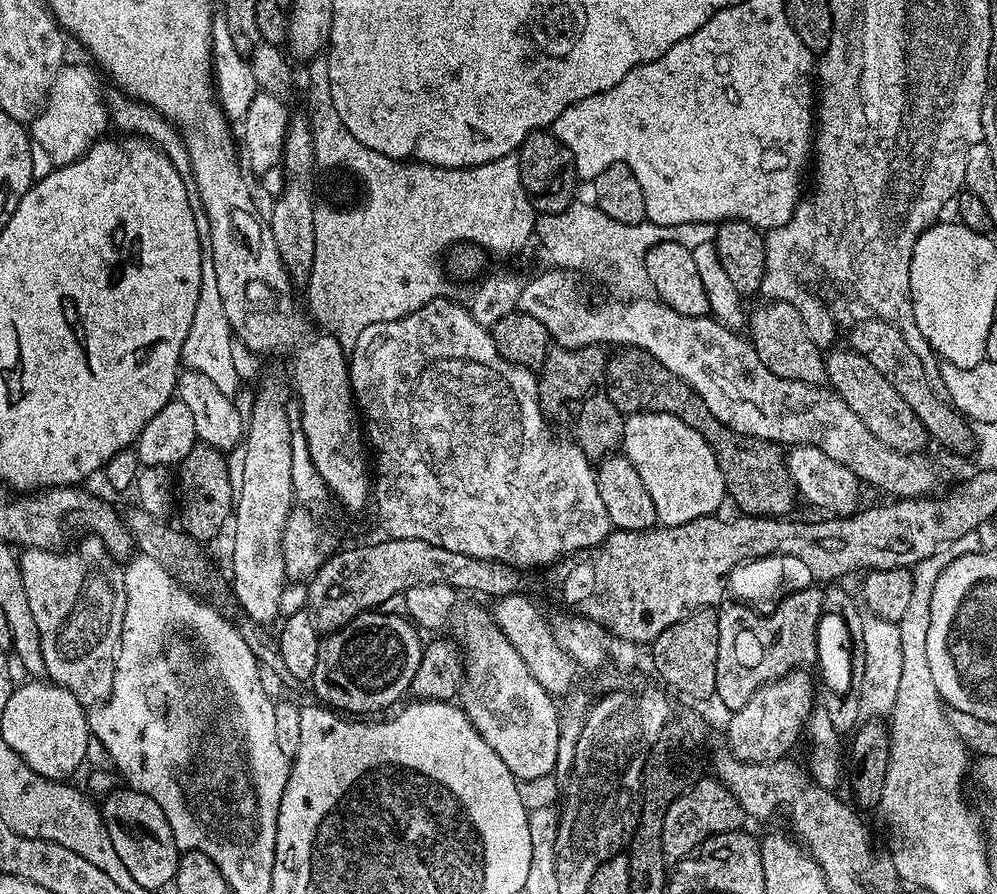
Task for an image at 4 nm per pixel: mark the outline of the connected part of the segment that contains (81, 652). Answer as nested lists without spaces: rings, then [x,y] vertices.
[[[88,534],[85,537],[85,540],[73,552],[60,552],[64,550],[53,550],[51,548],[24,548],[19,553],[18,563],[22,574],[22,586],[26,586],[26,598],[30,598],[30,610],[34,610],[34,623],[38,626],[38,634],[42,642],[42,658],[46,658],[47,679],[51,683],[60,685],[61,688],[70,690],[70,694],[74,694],[74,698],[78,698],[80,704],[95,706],[104,703],[108,695],[112,693],[116,648],[120,644],[122,618],[126,614],[126,582],[124,581],[124,568],[121,561],[108,553],[106,546],[97,536]]]

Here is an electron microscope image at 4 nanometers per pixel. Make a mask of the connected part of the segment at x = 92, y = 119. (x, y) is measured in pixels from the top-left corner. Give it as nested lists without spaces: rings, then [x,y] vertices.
[[[68,62],[57,70],[43,108],[35,120],[31,121],[30,139],[32,143],[42,146],[46,153],[50,154],[54,165],[59,166],[78,159],[91,144],[101,139],[107,133],[104,131],[109,131],[109,128],[108,111],[95,74],[80,64]]]

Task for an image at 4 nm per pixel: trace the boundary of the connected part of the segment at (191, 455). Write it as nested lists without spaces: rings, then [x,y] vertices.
[[[197,442],[178,465],[178,516],[180,512],[179,527],[191,540],[203,542],[212,540],[224,528],[224,523],[229,523],[234,512],[234,476],[228,473],[228,459],[225,453],[214,446]]]

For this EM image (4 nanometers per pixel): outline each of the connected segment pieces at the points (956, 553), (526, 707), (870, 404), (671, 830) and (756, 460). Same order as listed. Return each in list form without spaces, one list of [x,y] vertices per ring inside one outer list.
[[[979,531],[962,534],[958,542],[950,542],[942,550],[930,554],[930,558],[918,562],[911,569],[914,594],[910,598],[906,614],[902,614],[899,623],[899,641],[902,642],[902,678],[899,679],[897,702],[890,715],[891,722],[899,722],[900,719],[908,721],[912,717],[912,711],[920,712],[920,708],[924,708],[928,716],[936,716],[936,711],[942,707],[940,695],[934,688],[934,677],[930,674],[930,661],[926,655],[926,637],[930,631],[930,600],[934,595],[934,582],[938,582],[938,576],[942,574],[942,570],[946,570],[946,566],[950,566],[950,562],[971,552],[981,551],[980,535]]]
[[[484,608],[466,609],[456,632],[462,645],[464,662],[464,679],[458,688],[458,700],[470,722],[478,730],[478,734],[482,734],[486,746],[490,746],[490,750],[494,750],[494,754],[498,754],[498,758],[506,762],[510,774],[517,781],[540,780],[548,775],[551,777],[556,770],[561,722],[561,717],[556,716],[557,701],[552,693],[545,690],[542,682],[534,678],[534,674],[530,674],[526,662],[522,662],[522,654],[518,654],[514,646],[510,646],[510,642],[504,637],[504,631],[500,629],[489,609],[488,612]]]
[[[833,347],[833,352],[829,351],[824,358],[826,380],[832,391],[838,393],[842,402],[846,402],[846,406],[850,406],[850,410],[854,410],[862,422],[866,422],[874,438],[886,442],[886,446],[899,452],[919,453],[923,449],[920,447],[929,443],[930,437],[924,431],[918,414],[906,406],[902,394],[898,394],[898,390],[894,390],[894,386],[890,386],[890,382],[886,382],[886,378],[882,378],[882,374],[878,374],[878,370],[874,370],[866,358],[862,358],[862,354],[852,351],[851,347],[843,347]]]
[[[697,779],[688,791],[682,795],[666,810],[666,822],[662,826],[662,846],[664,847],[665,861],[675,862],[683,860],[693,850],[700,847],[700,843],[708,837],[719,832],[734,832],[745,823],[744,811],[740,803],[726,784],[719,779]]]
[[[628,346],[617,352],[620,353],[609,359],[606,382],[608,383],[610,402],[614,402],[614,406],[619,412],[625,414],[661,412],[662,414],[670,414],[674,418],[682,418],[682,422],[686,422],[686,426],[698,430],[698,434],[702,434],[702,438],[706,438],[706,442],[712,447],[712,453],[716,455],[716,461],[724,475],[724,491],[727,499],[733,500],[740,507],[737,509],[743,515],[774,516],[777,518],[789,515],[788,511],[795,506],[796,500],[798,501],[798,493],[790,478],[788,458],[781,445],[775,444],[772,440],[743,436],[730,430],[722,422],[718,422],[718,418],[714,418],[714,414],[710,414],[710,410],[706,410],[706,402],[702,402],[702,398],[685,380],[678,378],[670,370],[666,370],[666,366],[662,366],[662,362],[658,362],[658,358],[646,354],[641,348]]]

